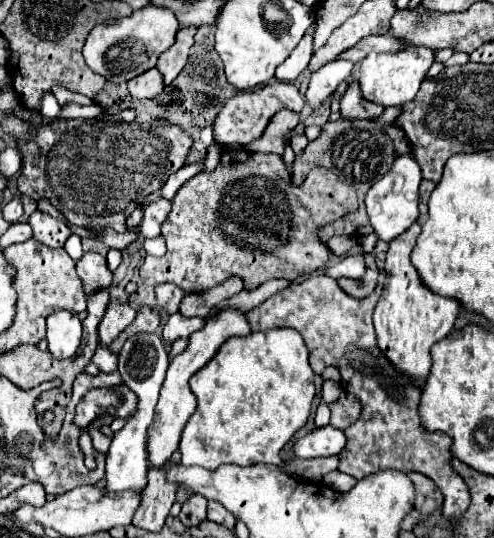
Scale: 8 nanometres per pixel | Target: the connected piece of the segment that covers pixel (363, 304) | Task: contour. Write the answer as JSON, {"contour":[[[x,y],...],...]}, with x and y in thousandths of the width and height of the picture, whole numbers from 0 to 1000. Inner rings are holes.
{"contour":[[[654,509],[626,513],[621,520],[589,528],[585,535],[540,554],[532,565],[524,565],[524,572],[512,572],[500,587],[500,599],[508,602],[512,617],[597,610],[617,632],[634,691],[650,695],[662,680],[686,684],[690,721],[727,743],[731,770],[723,784],[698,799],[702,825],[686,848],[686,877],[698,877],[723,892],[783,870],[852,877],[893,911],[901,926],[901,959],[909,967],[929,967],[929,959],[945,948],[949,914],[937,900],[937,888],[913,870],[913,814],[893,803],[868,807],[852,796],[844,770],[852,721],[840,721],[812,691],[800,691],[759,639],[751,580],[771,550],[771,539],[775,524],[767,520],[751,550],[723,558],[698,546],[682,520]]]}

